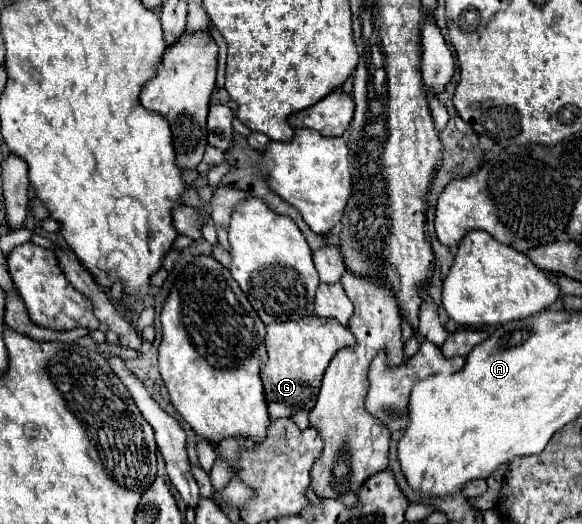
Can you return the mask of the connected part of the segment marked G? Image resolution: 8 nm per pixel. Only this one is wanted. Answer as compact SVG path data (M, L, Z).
M313 314L295 322L277 322L267 326L265 348L269 358L261 368L261 380L265 388L269 418L291 418L299 410L309 412L315 406L321 378L329 360L343 346L353 346L353 334L331 318Z

